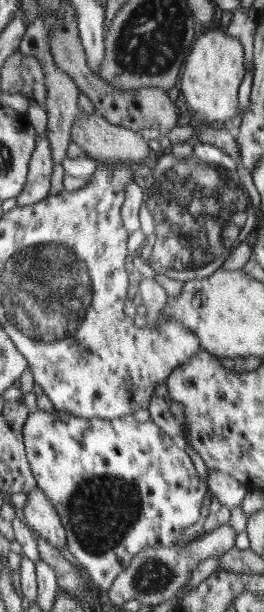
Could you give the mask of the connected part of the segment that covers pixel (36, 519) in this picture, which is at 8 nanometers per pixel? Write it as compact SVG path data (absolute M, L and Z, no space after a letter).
M36 486L27 493L26 503L19 514L33 532L45 538L52 546L68 546L68 533L57 514L56 507L40 487Z

